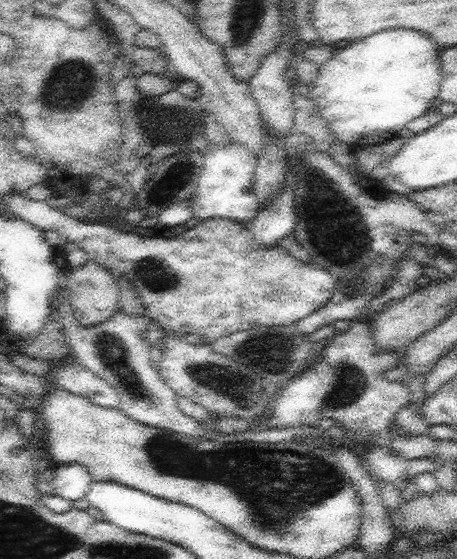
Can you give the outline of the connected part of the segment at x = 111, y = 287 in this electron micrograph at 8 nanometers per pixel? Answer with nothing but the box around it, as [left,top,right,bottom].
[65,260,120,327]

